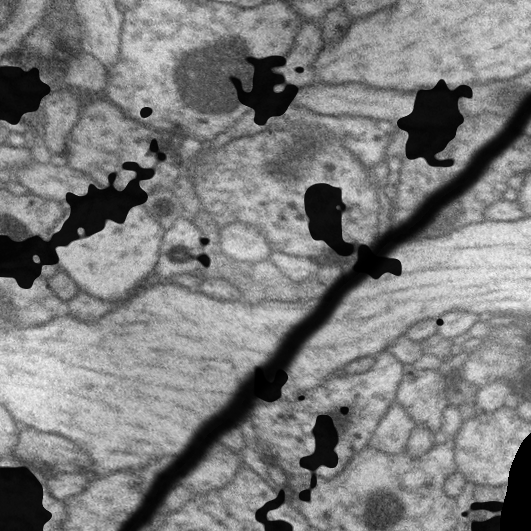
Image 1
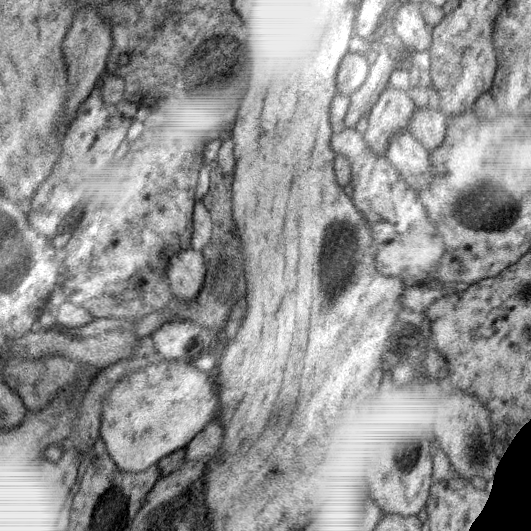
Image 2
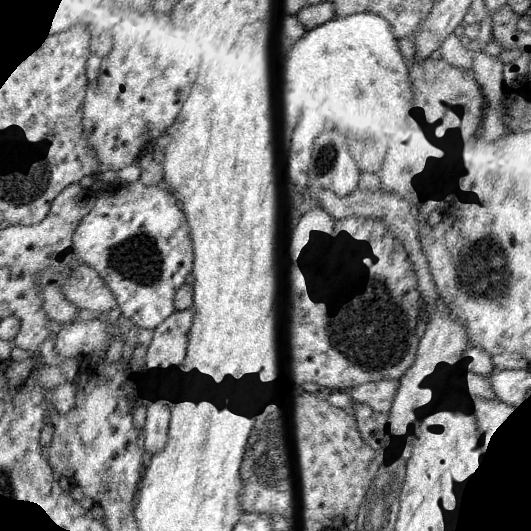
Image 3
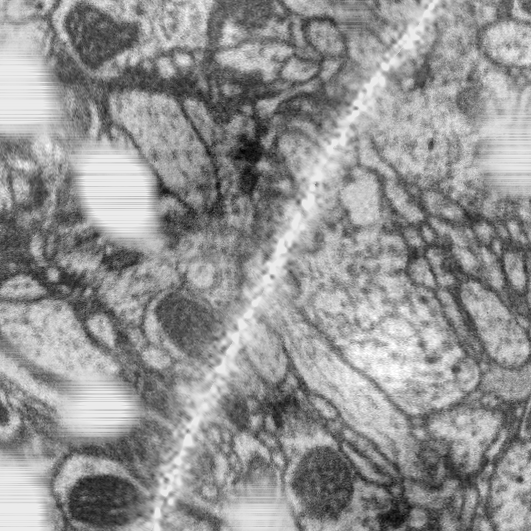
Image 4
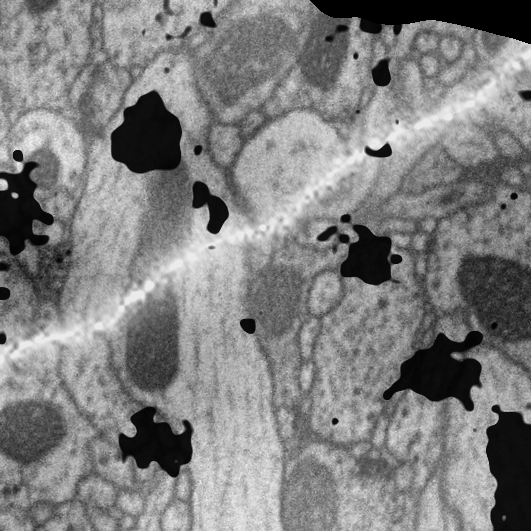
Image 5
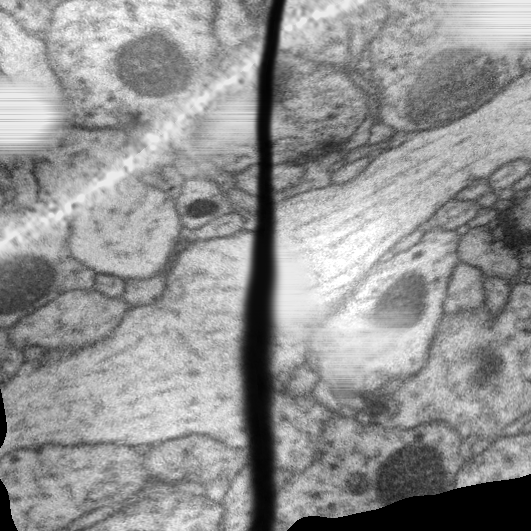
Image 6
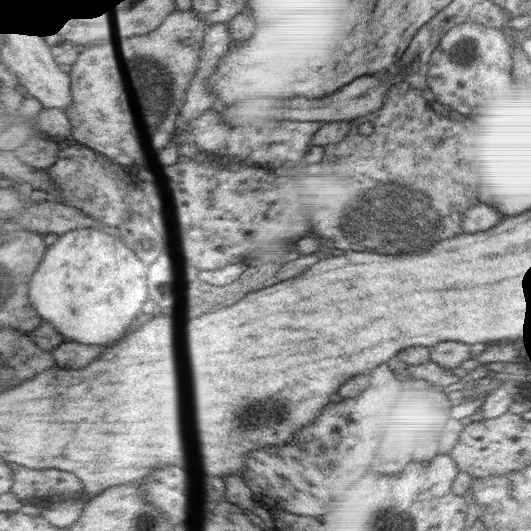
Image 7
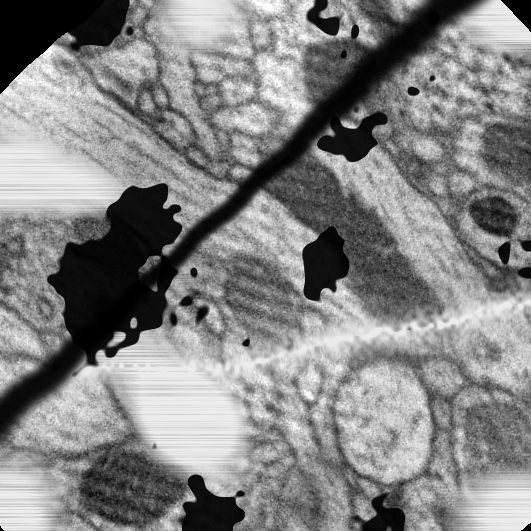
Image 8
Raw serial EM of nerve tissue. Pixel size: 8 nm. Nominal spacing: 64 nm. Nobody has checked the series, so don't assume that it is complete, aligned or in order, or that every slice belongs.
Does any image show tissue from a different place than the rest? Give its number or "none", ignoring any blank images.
4

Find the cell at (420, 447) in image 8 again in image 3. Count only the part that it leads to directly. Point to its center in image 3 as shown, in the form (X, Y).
(347, 77)

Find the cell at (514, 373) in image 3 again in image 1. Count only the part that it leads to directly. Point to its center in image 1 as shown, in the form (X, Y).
(312, 8)

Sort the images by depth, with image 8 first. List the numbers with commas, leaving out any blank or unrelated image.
8, 5, 2, 7, 1, 6, 3

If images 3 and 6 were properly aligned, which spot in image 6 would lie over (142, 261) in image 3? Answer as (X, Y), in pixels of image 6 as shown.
(400, 297)

